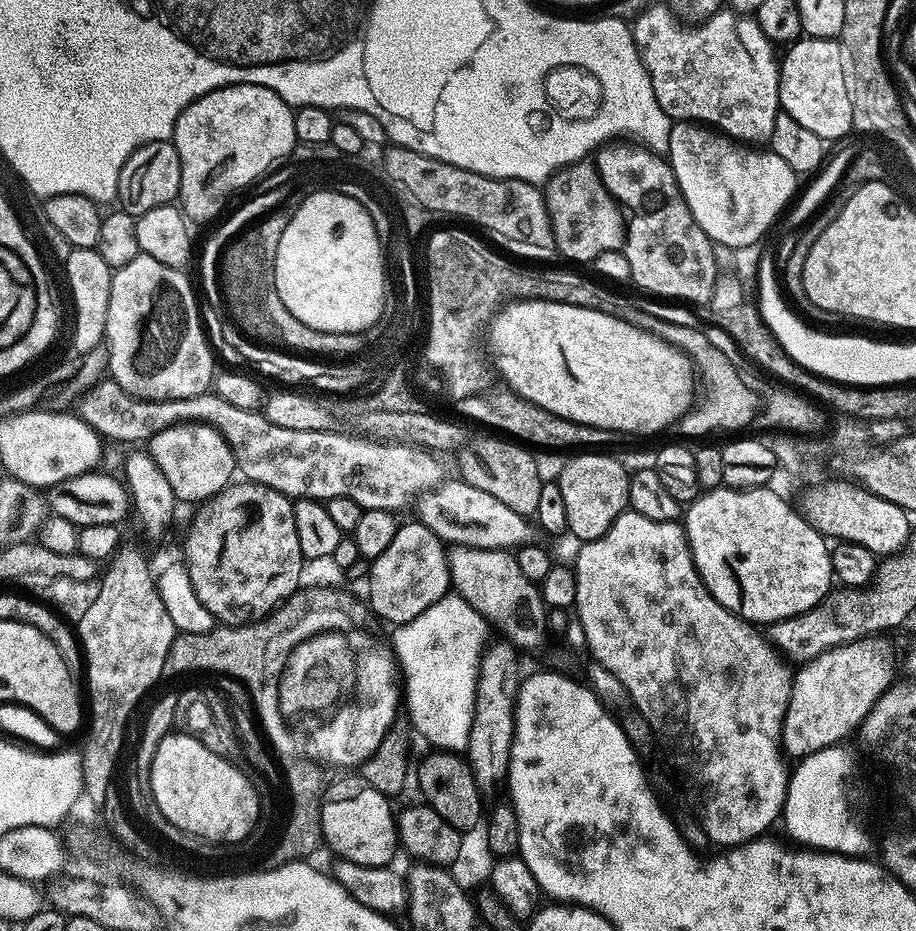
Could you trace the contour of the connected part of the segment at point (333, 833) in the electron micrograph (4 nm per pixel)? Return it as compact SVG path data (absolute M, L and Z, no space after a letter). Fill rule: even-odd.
M364 786L361 792L356 792L353 796L344 796L341 800L329 799L323 805L321 810L321 834L323 843L330 851L333 857L341 860L349 860L358 866L374 866L383 868L393 863L392 859L396 856L396 844L398 848L398 820L392 817L393 801L384 796L377 789Z

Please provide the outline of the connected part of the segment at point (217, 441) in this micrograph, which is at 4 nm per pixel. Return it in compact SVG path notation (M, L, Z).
M175 424L146 442L146 451L162 470L177 501L208 502L233 483L236 459L222 434L209 424Z

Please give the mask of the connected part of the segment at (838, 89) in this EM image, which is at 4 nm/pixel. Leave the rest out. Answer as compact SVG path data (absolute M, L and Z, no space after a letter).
M801 38L783 53L780 65L780 106L782 111L790 114L790 118L797 120L806 130L818 134L825 142L832 140L843 141L847 132L853 131L849 95L846 94L845 82L842 78L841 55L839 54L839 39Z

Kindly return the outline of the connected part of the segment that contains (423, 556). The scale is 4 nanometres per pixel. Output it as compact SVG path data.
M421 522L413 523L401 523L397 527L394 538L390 541L390 546L387 546L382 554L378 554L376 559L371 561L372 569L368 572L368 594L366 593L368 607L377 617L380 615L382 619L389 620L392 626L410 622L414 618L418 618L418 614L430 610L430 606L434 606L434 602L449 595L452 583L451 572L448 569L449 549L446 544L426 525Z

